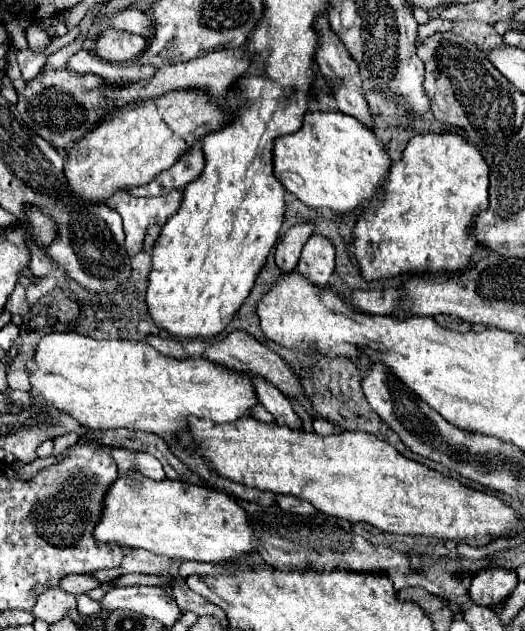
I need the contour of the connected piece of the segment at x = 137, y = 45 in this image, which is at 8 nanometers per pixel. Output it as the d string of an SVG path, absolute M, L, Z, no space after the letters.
M105 30L95 40L95 56L107 62L131 62L147 48L147 40L137 34Z

